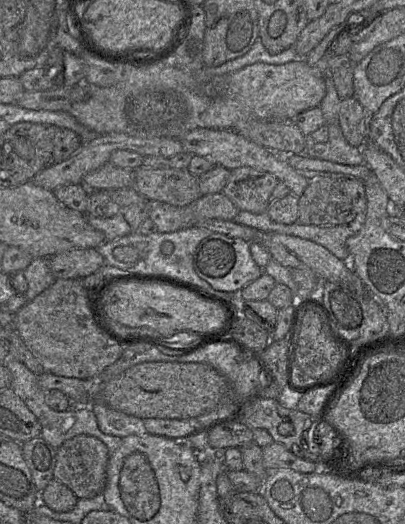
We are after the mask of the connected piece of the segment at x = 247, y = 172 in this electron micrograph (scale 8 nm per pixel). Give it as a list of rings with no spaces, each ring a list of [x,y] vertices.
[[[239,167],[230,171],[222,193],[239,211],[265,213],[269,207],[269,197],[279,183],[278,179],[251,167]]]

